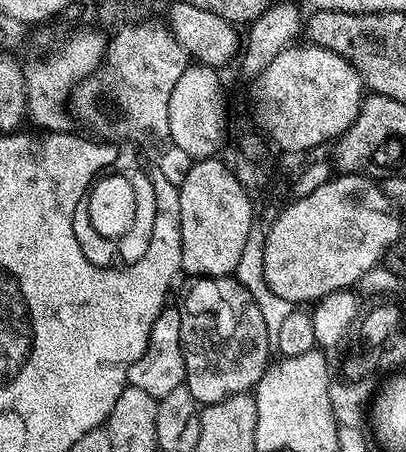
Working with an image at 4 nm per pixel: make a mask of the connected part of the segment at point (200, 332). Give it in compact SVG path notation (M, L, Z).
M235 276L200 277L191 283L192 287L178 305L182 321L182 351L186 361L185 386L201 405L217 403L228 396L251 392L267 371L270 363L268 351L271 352L272 349L272 339L260 309Z

